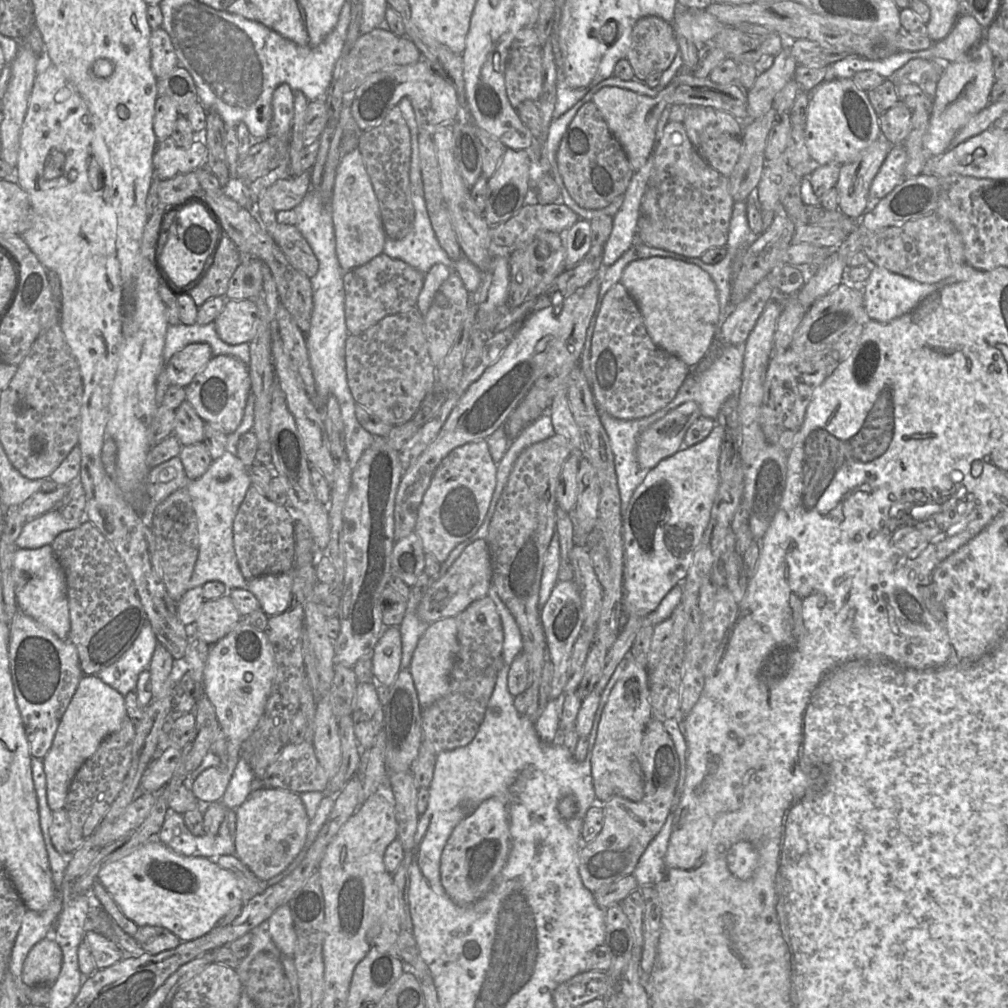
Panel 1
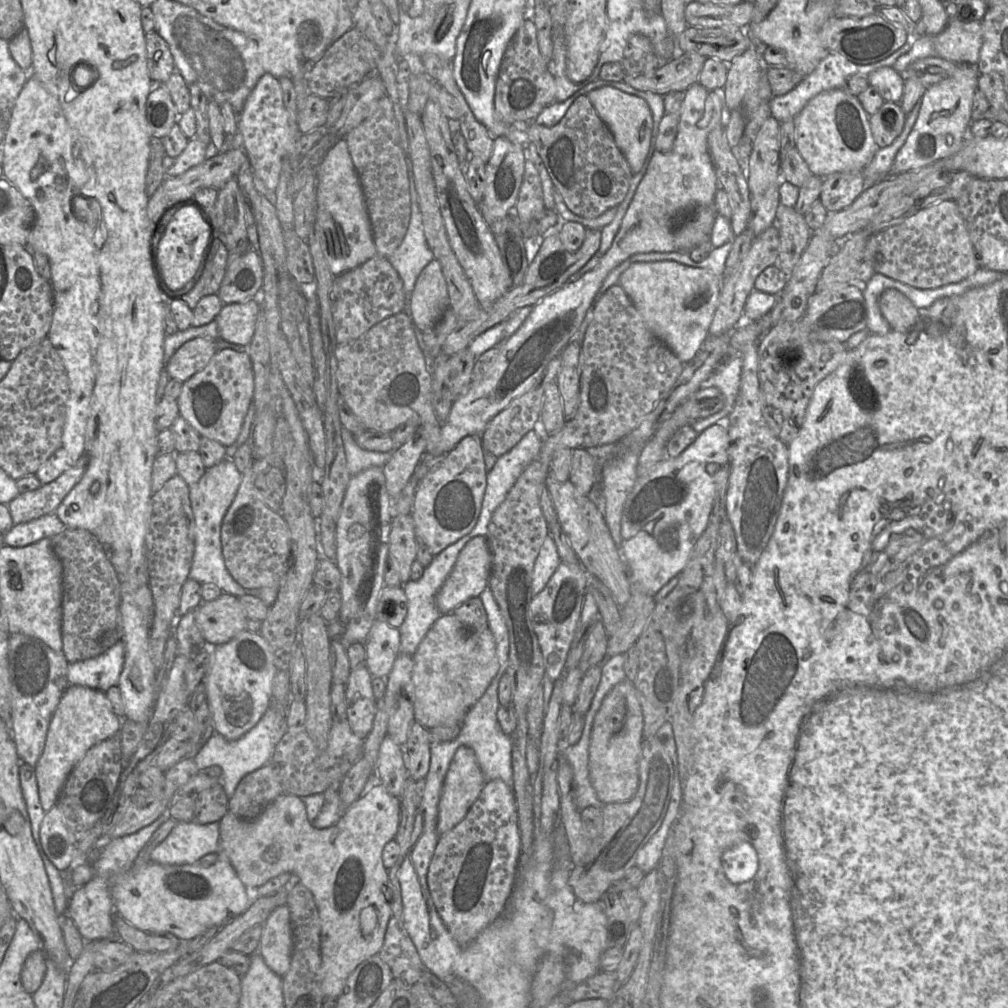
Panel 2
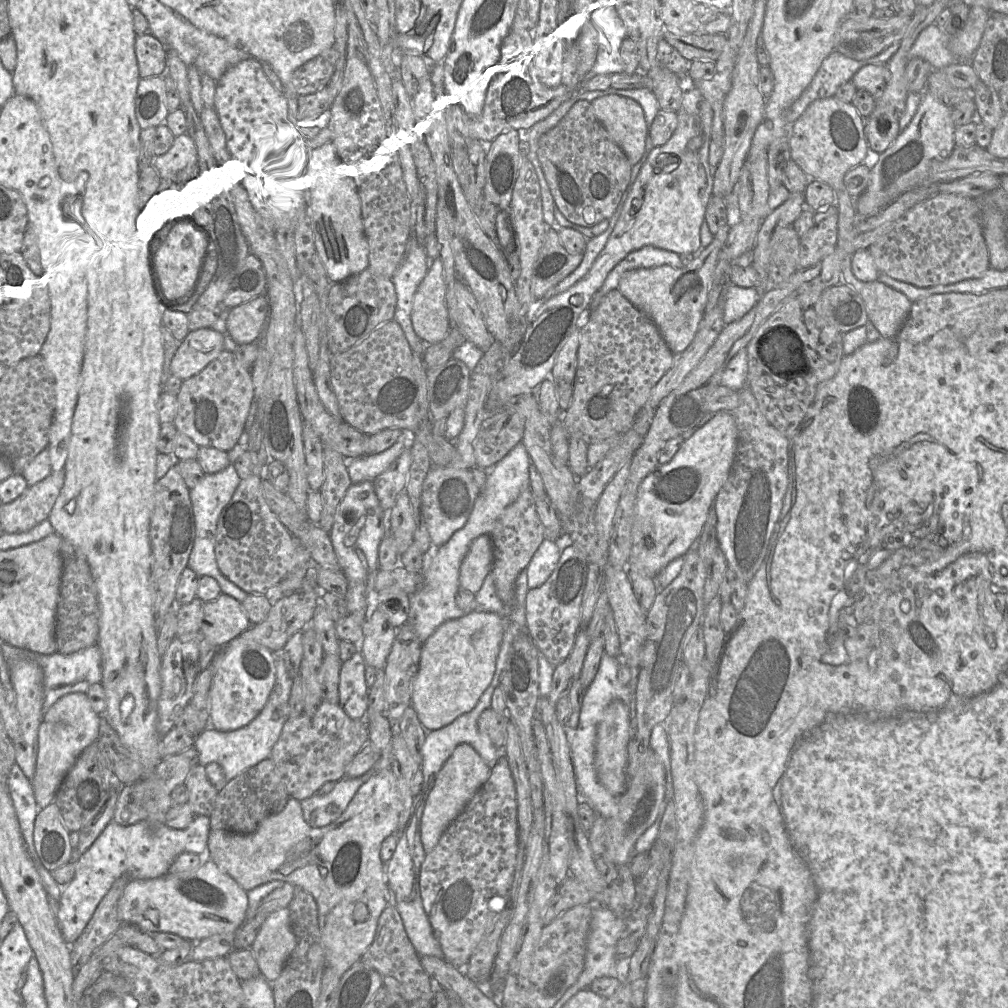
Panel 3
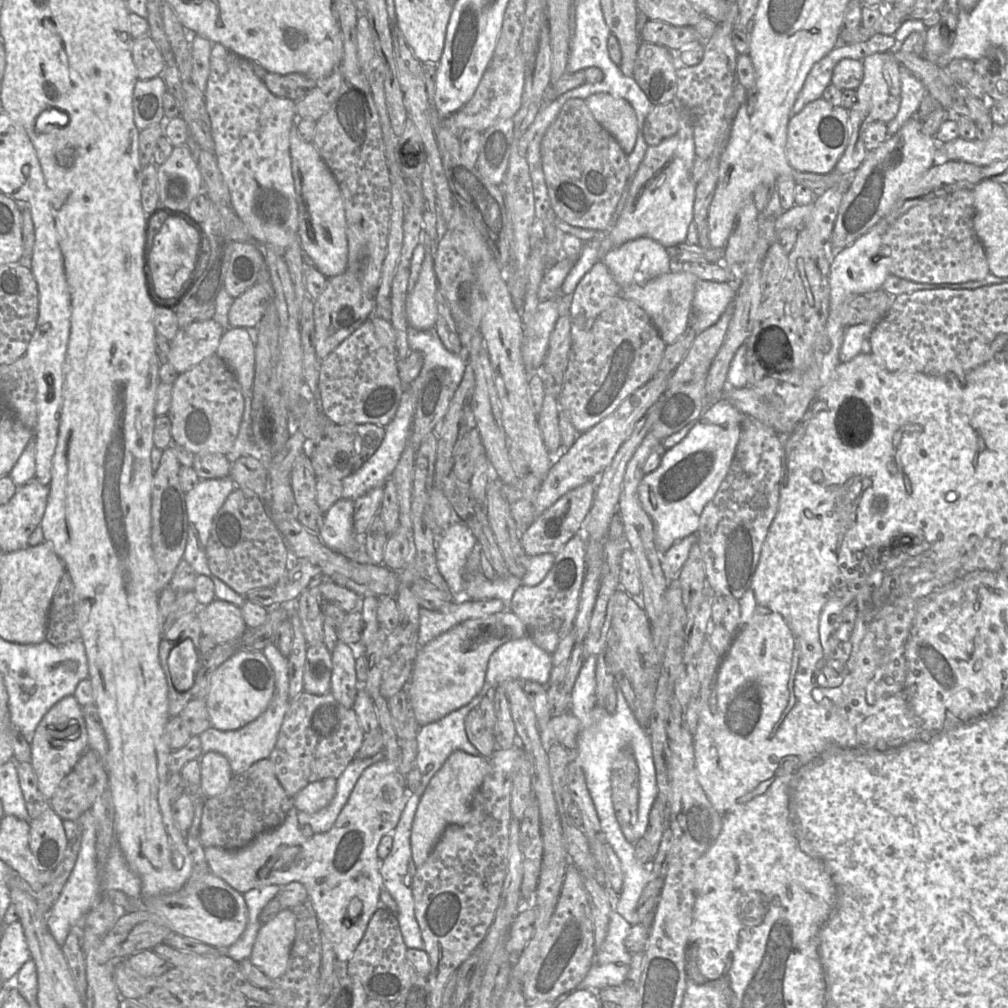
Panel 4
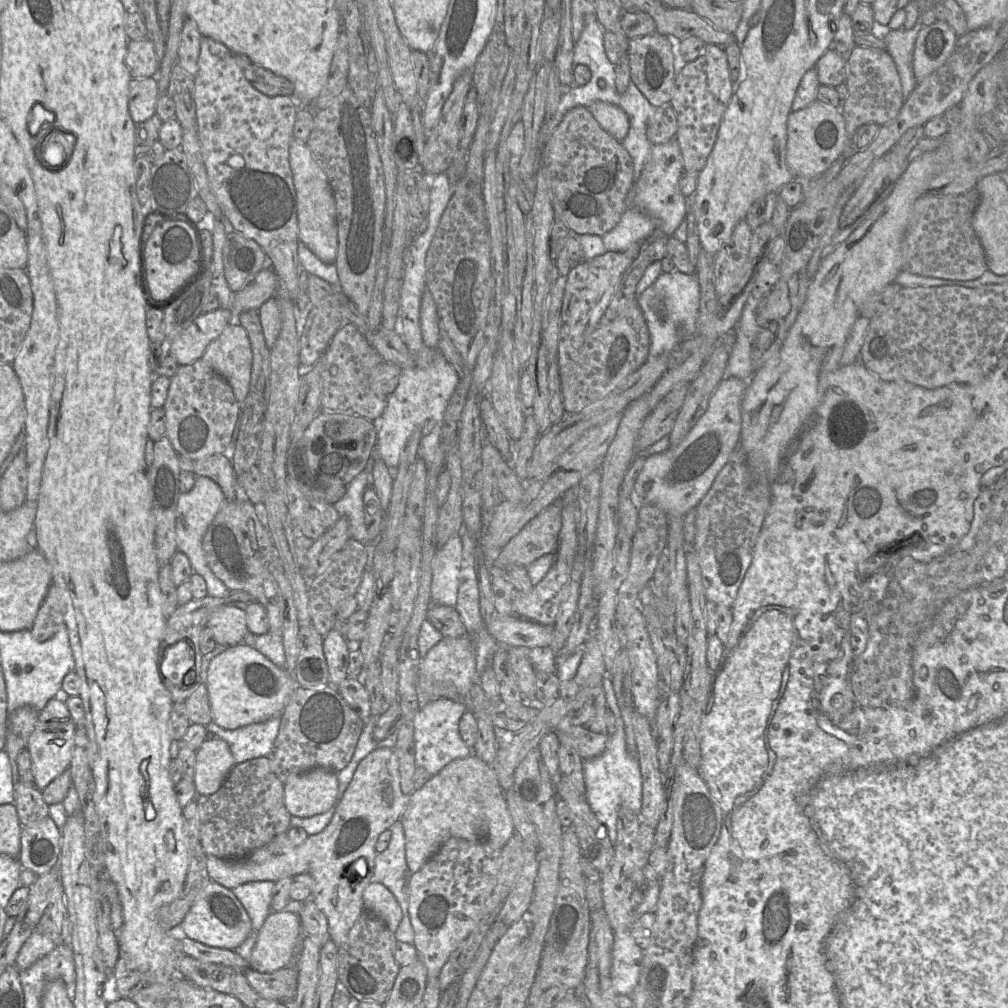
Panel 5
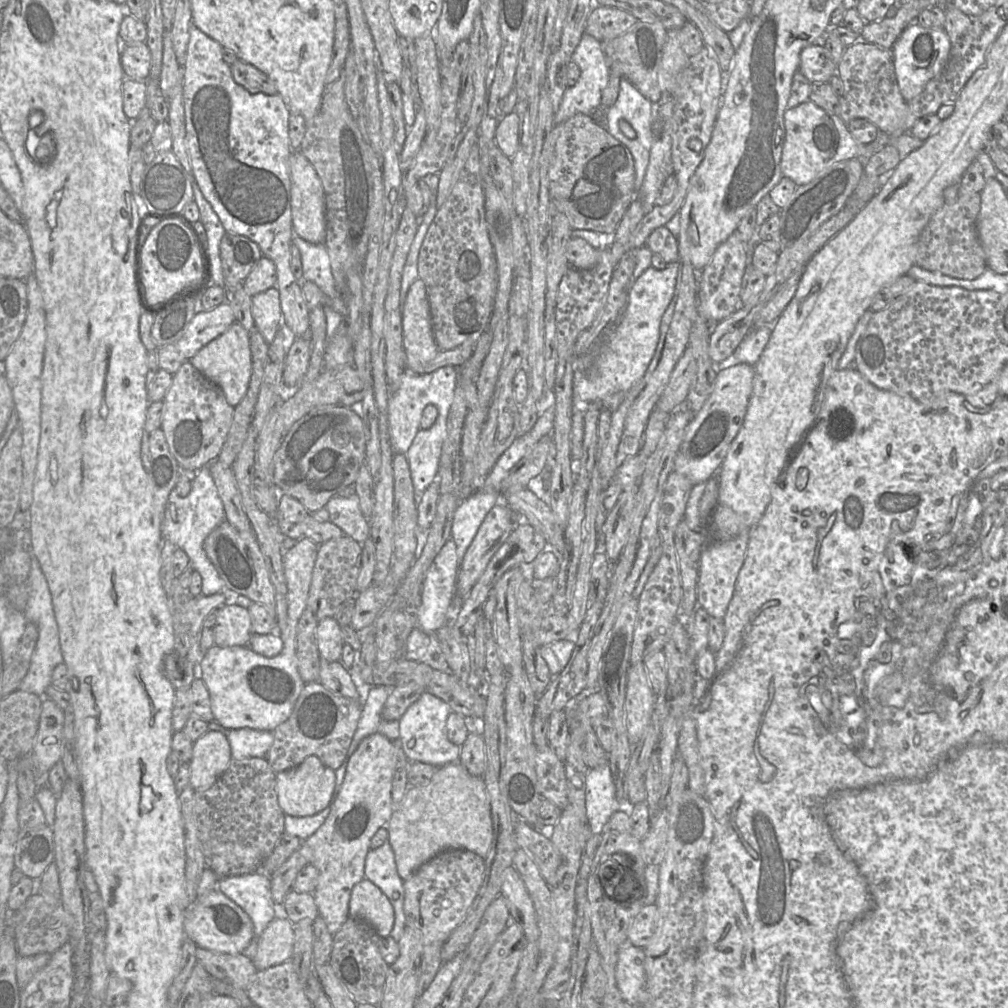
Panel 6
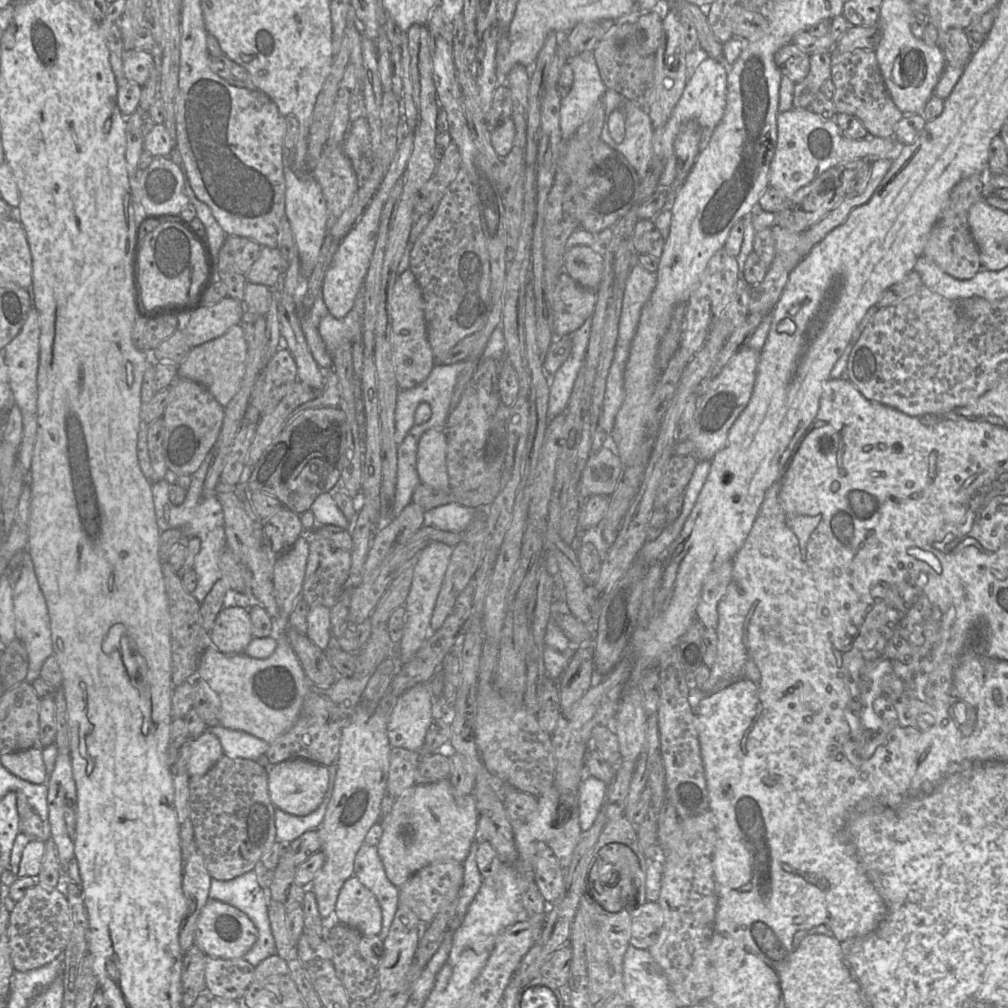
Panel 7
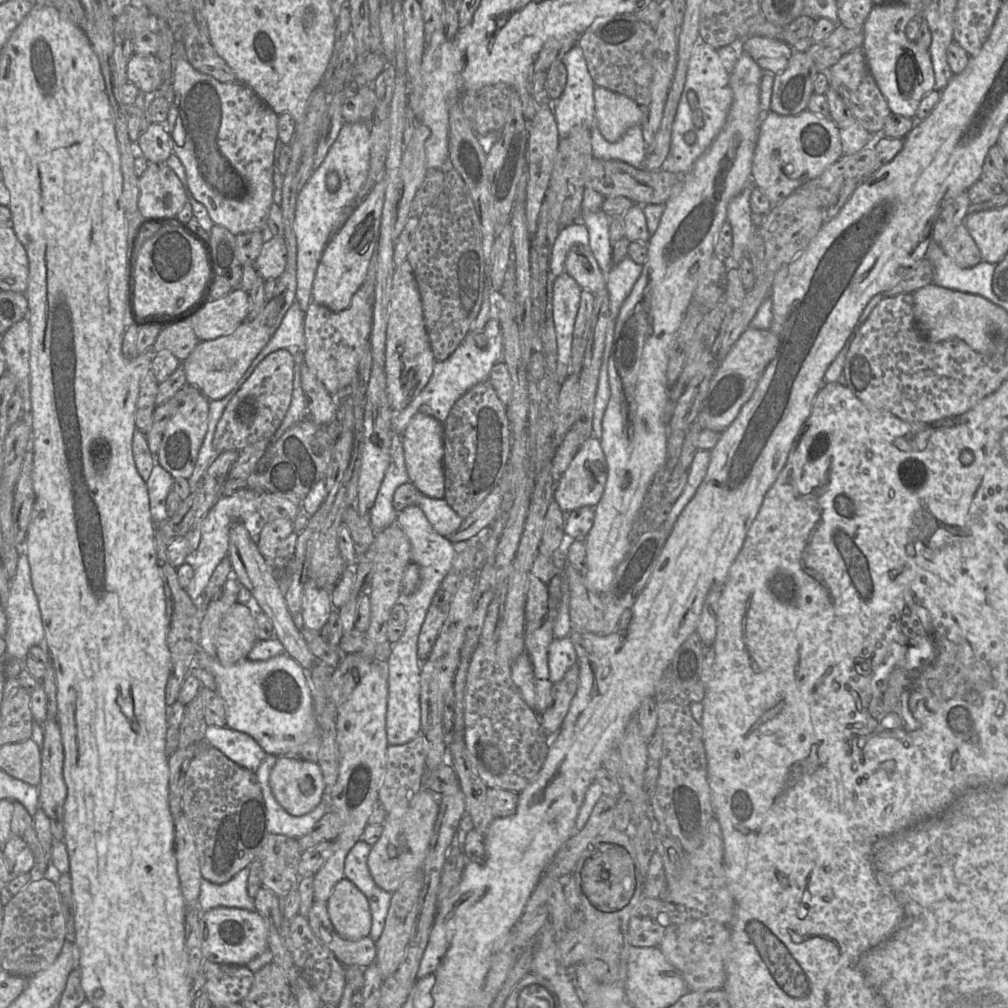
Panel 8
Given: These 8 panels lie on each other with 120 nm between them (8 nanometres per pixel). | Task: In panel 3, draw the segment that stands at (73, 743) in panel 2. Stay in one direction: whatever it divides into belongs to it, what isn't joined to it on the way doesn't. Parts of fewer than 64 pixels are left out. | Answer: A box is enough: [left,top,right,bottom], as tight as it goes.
[32,692,100,809]

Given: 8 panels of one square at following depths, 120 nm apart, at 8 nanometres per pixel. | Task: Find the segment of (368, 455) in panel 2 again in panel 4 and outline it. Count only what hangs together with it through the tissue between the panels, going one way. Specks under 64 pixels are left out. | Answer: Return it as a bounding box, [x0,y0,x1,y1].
[342,385,415,502]

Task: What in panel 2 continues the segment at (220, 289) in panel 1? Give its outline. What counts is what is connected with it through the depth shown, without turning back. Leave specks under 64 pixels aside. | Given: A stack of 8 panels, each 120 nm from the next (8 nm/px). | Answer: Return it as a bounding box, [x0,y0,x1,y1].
[182,238,228,310]

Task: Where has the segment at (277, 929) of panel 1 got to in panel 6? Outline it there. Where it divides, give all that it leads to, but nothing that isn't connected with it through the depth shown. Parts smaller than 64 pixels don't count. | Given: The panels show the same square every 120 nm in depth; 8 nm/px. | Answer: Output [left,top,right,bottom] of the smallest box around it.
[253,916,294,970]

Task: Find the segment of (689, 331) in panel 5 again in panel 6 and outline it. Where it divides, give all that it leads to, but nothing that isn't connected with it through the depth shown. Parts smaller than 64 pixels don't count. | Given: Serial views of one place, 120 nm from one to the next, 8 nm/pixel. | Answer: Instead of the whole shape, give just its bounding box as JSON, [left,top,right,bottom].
[573,265,679,412]

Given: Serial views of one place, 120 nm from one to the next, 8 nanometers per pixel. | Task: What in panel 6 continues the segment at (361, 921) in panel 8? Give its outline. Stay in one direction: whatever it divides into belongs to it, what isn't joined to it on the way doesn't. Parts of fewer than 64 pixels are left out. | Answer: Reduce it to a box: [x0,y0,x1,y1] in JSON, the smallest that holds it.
[349,880,394,937]

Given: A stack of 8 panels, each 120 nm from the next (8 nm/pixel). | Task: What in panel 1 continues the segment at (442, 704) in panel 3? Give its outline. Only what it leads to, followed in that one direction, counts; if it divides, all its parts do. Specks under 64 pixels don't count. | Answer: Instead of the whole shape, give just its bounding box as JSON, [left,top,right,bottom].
[409,618,457,710]

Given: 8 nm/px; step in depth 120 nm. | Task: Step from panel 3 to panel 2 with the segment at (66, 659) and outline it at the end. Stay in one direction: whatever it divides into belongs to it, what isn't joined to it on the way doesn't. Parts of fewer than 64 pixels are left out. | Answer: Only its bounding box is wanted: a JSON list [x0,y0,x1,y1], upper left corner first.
[69,641,125,692]

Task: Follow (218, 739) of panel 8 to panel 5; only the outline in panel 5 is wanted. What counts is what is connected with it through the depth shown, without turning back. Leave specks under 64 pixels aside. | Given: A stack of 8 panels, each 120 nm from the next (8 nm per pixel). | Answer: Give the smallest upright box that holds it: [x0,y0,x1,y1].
[207,715,281,764]

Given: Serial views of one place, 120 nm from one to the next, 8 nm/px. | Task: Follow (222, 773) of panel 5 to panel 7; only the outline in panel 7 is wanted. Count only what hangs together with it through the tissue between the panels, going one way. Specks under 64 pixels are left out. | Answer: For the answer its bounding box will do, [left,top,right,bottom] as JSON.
[187,730,223,777]

